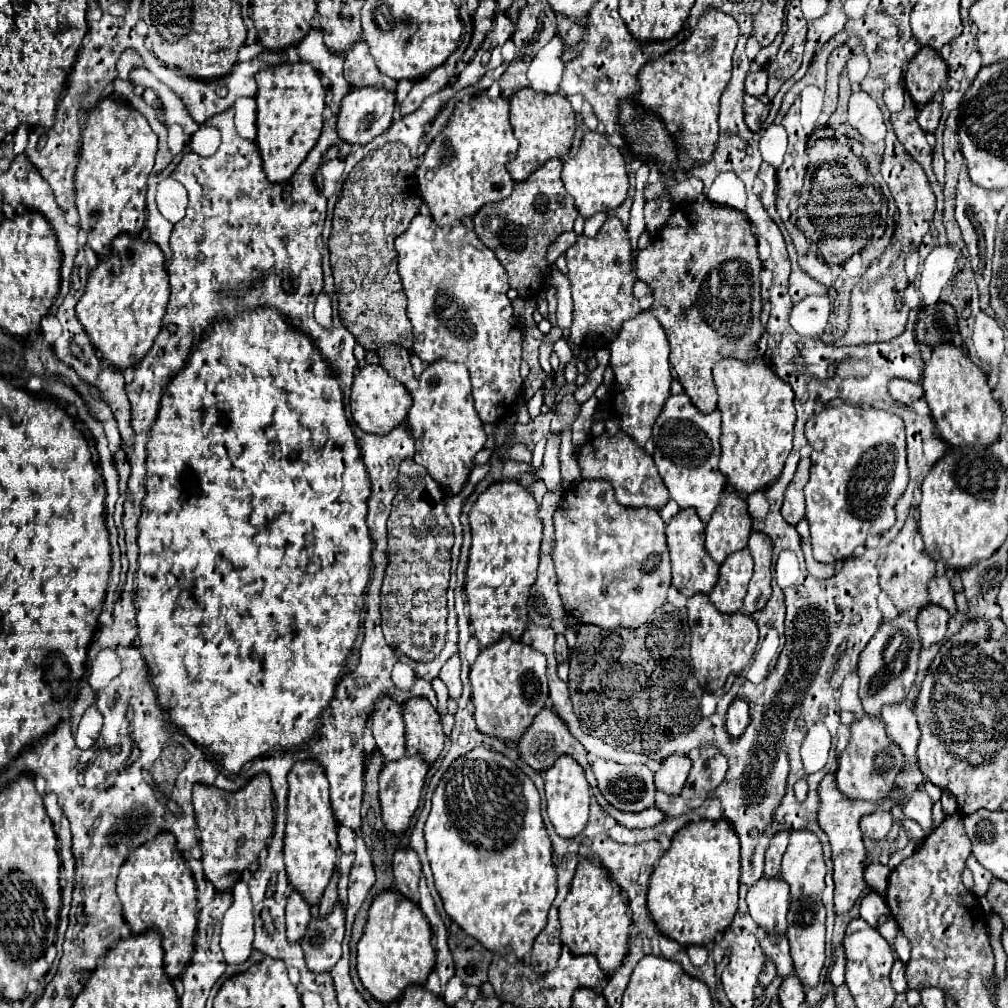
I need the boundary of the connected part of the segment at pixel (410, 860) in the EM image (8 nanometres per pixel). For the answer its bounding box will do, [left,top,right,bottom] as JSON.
[393,849,421,901]

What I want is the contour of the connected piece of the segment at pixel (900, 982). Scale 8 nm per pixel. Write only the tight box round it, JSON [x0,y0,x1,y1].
[891,959,907,993]

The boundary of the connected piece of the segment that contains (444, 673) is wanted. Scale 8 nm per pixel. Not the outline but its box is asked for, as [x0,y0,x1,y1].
[441,655,463,699]

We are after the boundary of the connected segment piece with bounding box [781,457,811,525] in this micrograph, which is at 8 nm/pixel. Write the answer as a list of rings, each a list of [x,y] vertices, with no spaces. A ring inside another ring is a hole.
[[[801,459],[797,465],[797,473],[791,481],[791,485],[787,487],[785,493],[785,501],[781,507],[781,515],[785,517],[785,521],[789,525],[797,525],[801,519],[805,519],[805,497],[803,497],[803,489],[809,481],[809,459]]]

